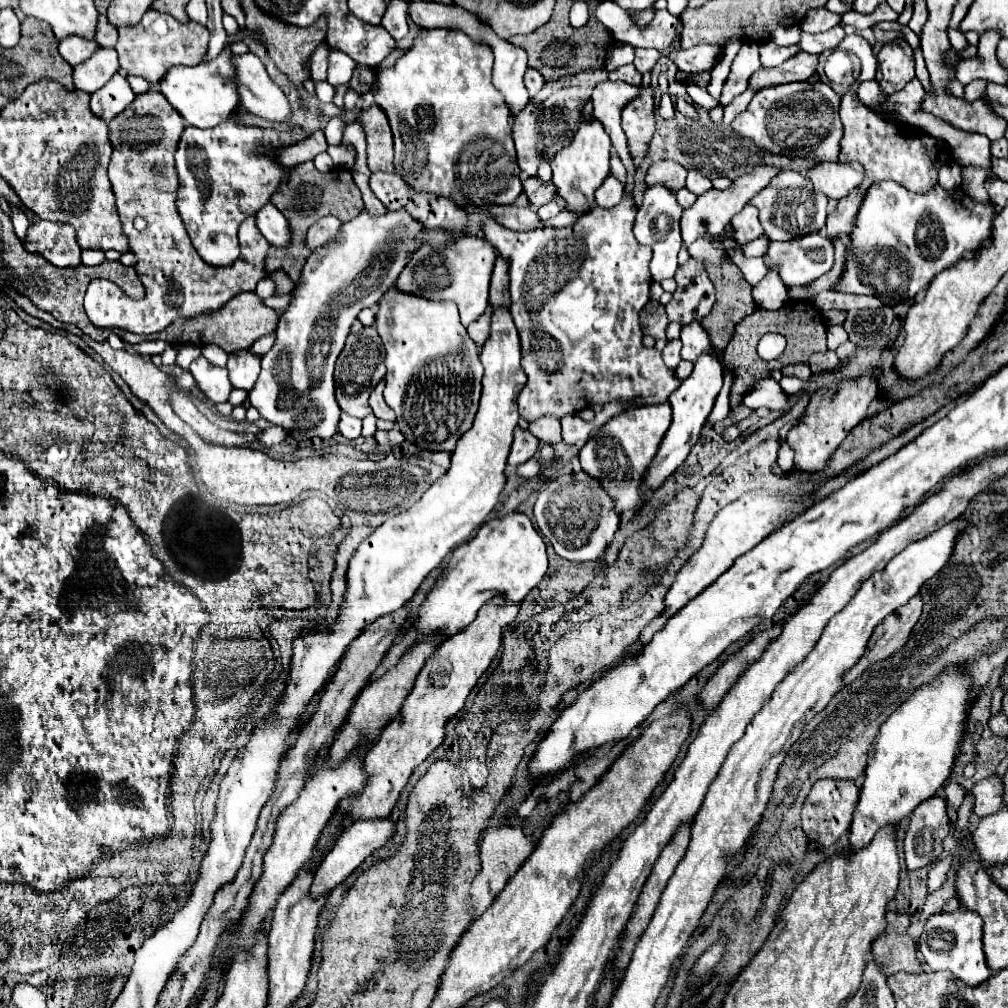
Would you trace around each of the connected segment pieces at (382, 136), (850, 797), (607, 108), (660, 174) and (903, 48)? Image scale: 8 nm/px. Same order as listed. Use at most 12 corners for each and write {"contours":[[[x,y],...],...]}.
{"contours":[[[373,104],[357,120],[367,138],[369,170],[393,172],[393,136]],[[817,780],[803,810],[803,832],[819,850],[851,826],[855,782]],[[613,80],[595,86],[593,116],[613,140],[613,152],[627,171],[624,192],[633,196],[636,173],[619,124],[623,104],[649,87]],[[661,160],[647,170],[647,184],[685,186],[687,170],[675,160]],[[895,38],[877,54],[879,88],[891,96],[915,78],[913,48]]]}

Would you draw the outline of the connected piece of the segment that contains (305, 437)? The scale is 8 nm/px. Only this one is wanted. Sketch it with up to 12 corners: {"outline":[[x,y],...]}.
{"outline":[[367,210],[311,252],[249,392],[297,442],[337,432],[335,360],[423,224]]}

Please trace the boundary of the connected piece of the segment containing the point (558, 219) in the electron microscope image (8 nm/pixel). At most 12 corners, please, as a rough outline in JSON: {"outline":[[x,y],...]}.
{"outline":[[561,210],[557,216],[541,222],[543,228],[571,226],[577,216],[569,210]]}

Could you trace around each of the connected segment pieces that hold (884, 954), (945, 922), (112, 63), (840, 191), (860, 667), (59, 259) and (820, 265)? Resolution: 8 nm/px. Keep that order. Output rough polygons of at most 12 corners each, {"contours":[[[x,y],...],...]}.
{"contours":[[[887,912],[873,956],[885,976],[921,974],[909,918]],[[933,914],[917,940],[933,972],[979,986],[991,976],[983,920]],[[107,46],[73,68],[77,90],[95,92],[117,70],[117,52]],[[857,162],[809,170],[817,192],[841,200],[863,180]],[[917,594],[875,628],[863,660],[843,674],[849,686],[909,640],[921,616]],[[33,220],[23,246],[59,268],[81,264],[71,224]],[[821,232],[771,242],[767,268],[785,286],[807,286],[833,266]]]}

